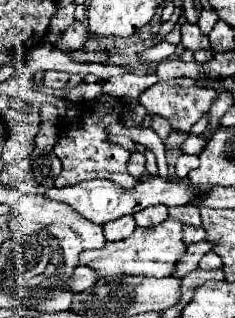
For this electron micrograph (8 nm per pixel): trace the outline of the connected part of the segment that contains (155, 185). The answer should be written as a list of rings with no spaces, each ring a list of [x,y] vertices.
[[[148,177],[148,179],[140,179],[138,185],[134,185],[134,189],[122,189],[120,185],[114,185],[110,183],[108,179],[90,179],[90,181],[84,181],[84,183],[78,183],[78,185],[68,185],[68,187],[62,187],[62,189],[50,189],[46,191],[46,195],[54,201],[62,201],[62,203],[68,203],[70,207],[74,207],[82,217],[90,219],[92,223],[108,223],[108,221],[114,221],[122,215],[134,215],[150,205],[192,205],[194,201],[198,201],[198,197],[202,197],[202,189],[194,189],[192,185],[184,183],[184,181],[166,181],[162,177]]]

